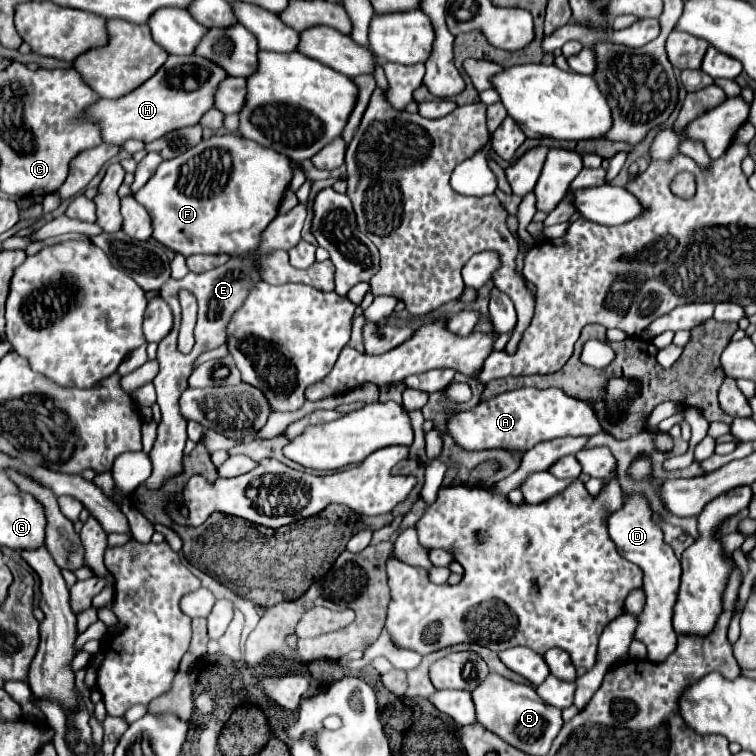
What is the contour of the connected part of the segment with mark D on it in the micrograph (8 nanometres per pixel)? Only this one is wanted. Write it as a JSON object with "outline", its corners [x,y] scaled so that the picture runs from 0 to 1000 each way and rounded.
{"outline":[[[841,655],[841,657],[828,657],[828,665],[823,673],[807,679],[802,684],[804,694],[804,708],[815,718],[817,731],[841,745],[852,755],[852,784],[854,784],[854,800],[852,808],[844,813],[844,829],[839,845],[849,848],[857,856],[857,872],[865,877],[876,877],[886,864],[894,858],[894,837],[889,832],[889,813],[892,813],[892,800],[897,792],[897,779],[899,779],[899,742],[894,739],[889,724],[876,716],[876,702],[873,697],[862,689],[862,676],[857,665]]]}

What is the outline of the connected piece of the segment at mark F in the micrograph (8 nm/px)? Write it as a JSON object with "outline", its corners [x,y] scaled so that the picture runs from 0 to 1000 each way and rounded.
{"outline":[[[312,176],[283,179],[251,194],[246,202],[214,213],[198,239],[177,255],[177,263],[201,287],[204,316],[246,340],[259,335],[278,337],[323,337],[344,324],[344,311],[354,295],[368,284],[368,271],[386,237],[381,210],[362,197],[352,197],[339,187],[317,181]]]}

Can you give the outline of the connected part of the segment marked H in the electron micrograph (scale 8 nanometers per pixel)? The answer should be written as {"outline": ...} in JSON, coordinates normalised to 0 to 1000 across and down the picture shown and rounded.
{"outline":[[[225,73],[209,97],[180,120],[159,131],[132,131],[116,147],[124,160],[132,160],[138,187],[161,192],[167,184],[185,184],[198,189],[222,173],[262,165],[267,152],[283,144],[283,123],[299,102],[302,97],[283,81],[272,81],[272,75]]]}

